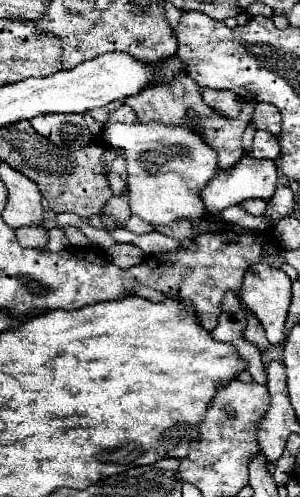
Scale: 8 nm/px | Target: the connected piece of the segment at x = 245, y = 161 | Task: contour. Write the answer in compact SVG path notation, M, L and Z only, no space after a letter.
M244 155L240 159L240 163L236 163L232 169L216 173L216 177L206 185L206 189L202 193L202 199L204 199L204 205L206 205L208 213L218 215L222 209L226 209L230 205L238 205L238 203L242 203L250 197L258 197L258 199L268 201L276 191L276 181L278 181L276 161L256 159L252 155Z

